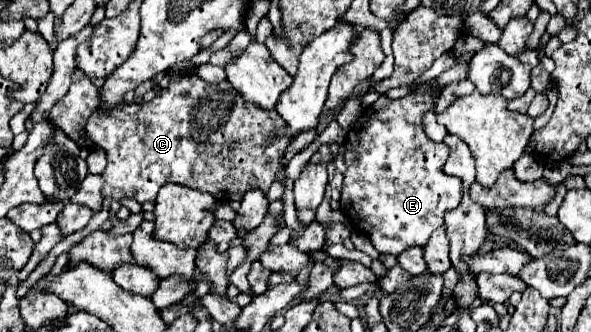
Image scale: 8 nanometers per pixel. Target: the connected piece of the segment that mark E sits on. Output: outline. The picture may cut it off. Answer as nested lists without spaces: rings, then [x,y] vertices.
[[[440,86],[427,92],[427,96],[415,96],[409,94],[399,100],[391,100],[387,96],[381,96],[375,104],[365,108],[357,122],[349,128],[349,134],[345,138],[345,164],[347,172],[343,174],[343,192],[341,192],[341,212],[347,218],[347,224],[363,232],[373,248],[379,254],[401,254],[403,250],[411,246],[425,246],[431,238],[431,234],[443,224],[443,216],[447,210],[453,210],[459,206],[463,196],[463,182],[457,176],[449,176],[443,172],[443,164],[449,158],[449,146],[443,142],[437,144],[423,132],[423,112],[419,108],[425,108],[425,102],[433,103],[435,94]]]

